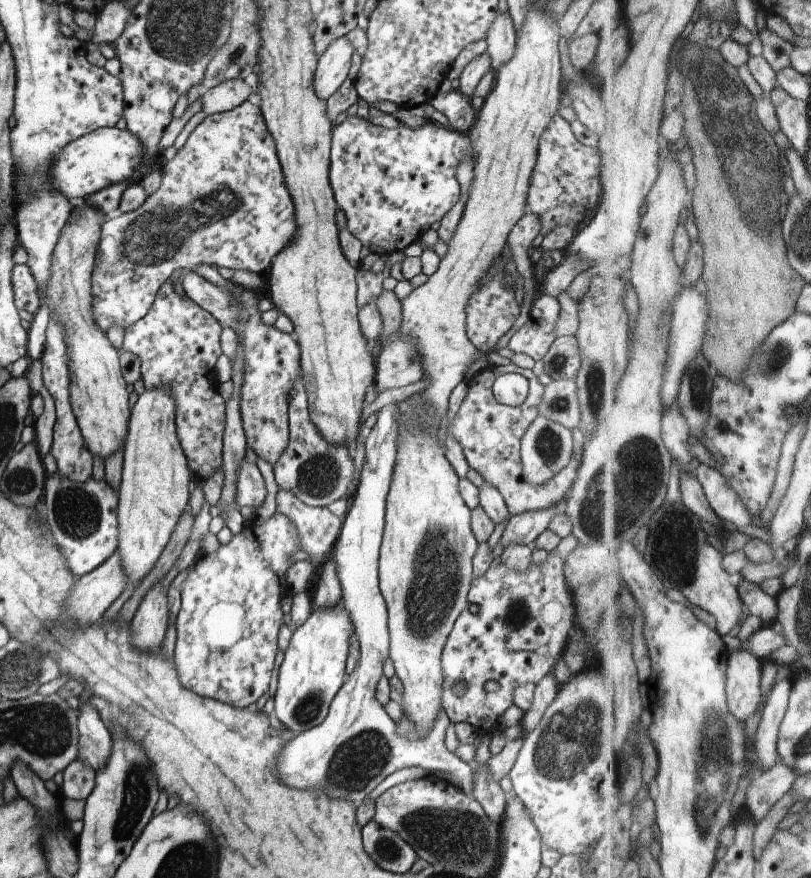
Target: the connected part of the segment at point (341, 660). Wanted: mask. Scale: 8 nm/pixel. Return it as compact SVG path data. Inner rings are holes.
M341 604L334 608L313 609L310 618L295 628L278 668L278 684L274 694L274 712L286 729L290 728L299 735L322 724L330 703L346 682L346 663L353 630L352 618Z

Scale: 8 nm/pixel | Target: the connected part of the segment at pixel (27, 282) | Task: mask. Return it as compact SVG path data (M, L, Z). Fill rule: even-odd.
M18 264L12 270L12 288L18 310L26 310L33 315L40 308L40 290L28 264Z

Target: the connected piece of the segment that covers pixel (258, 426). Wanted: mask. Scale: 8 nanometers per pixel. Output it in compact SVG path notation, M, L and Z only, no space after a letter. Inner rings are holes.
M194 272L182 276L182 288L198 306L207 310L221 323L230 327L244 346L244 376L240 386L240 414L244 425L247 445L260 459L272 463L278 462L290 442L289 401L290 390L296 381L302 378L300 366L301 351L298 340L289 333L262 322L262 312L258 304L267 297L266 291L252 292L242 286L236 286L236 295L228 288L218 288L212 282Z

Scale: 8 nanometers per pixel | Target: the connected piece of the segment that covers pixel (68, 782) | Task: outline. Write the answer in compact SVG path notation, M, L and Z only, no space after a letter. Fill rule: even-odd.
M76 759L63 770L63 782L60 786L66 799L86 800L95 785L95 772Z

